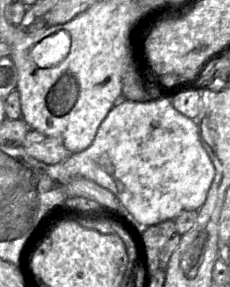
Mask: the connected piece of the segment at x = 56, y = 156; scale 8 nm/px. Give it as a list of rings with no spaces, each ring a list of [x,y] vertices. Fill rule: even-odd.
[[[35,130],[27,133],[22,147],[28,155],[48,165],[57,164],[72,155],[61,139],[46,136]]]

